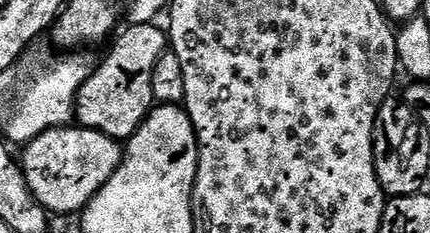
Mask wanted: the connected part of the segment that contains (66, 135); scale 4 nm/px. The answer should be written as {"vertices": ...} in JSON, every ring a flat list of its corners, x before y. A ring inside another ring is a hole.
{"vertices":[[76,123,60,129,43,131,31,139,19,153,19,164,25,173,29,190,50,215,57,213,80,214,98,191,115,175,121,165,122,142,94,129,83,129]]}

